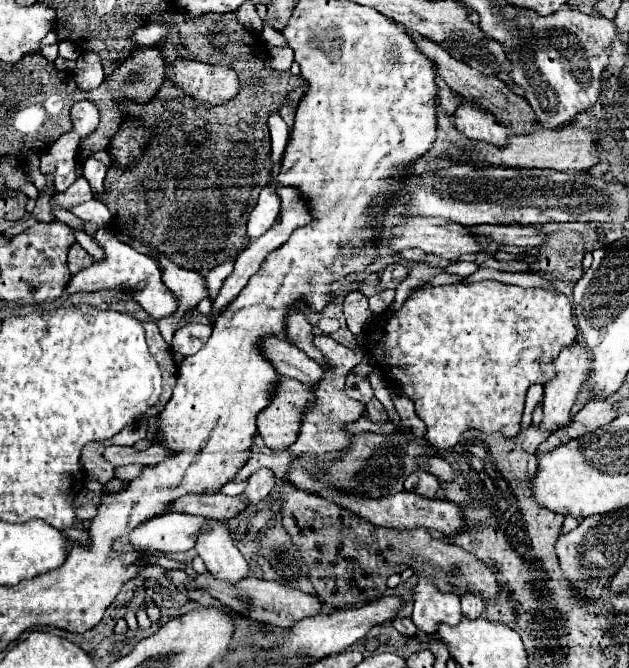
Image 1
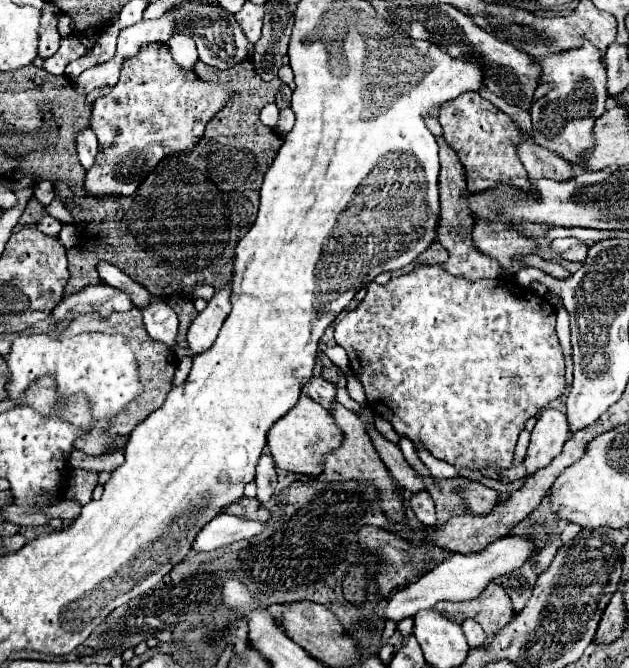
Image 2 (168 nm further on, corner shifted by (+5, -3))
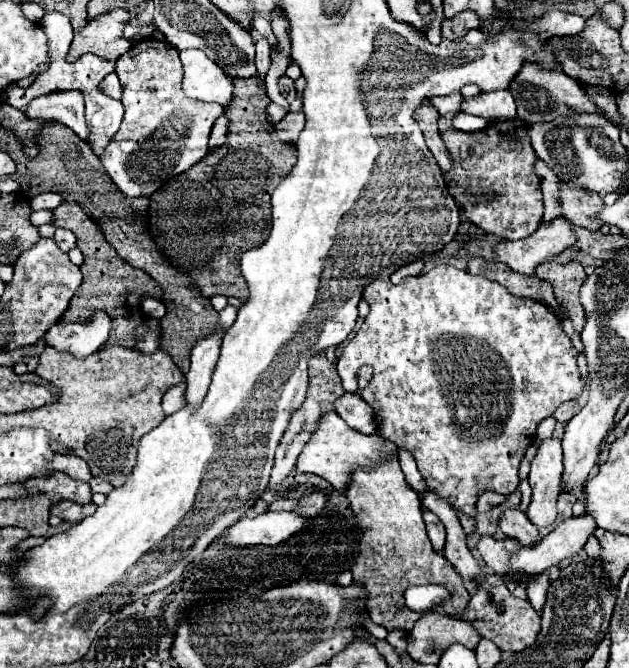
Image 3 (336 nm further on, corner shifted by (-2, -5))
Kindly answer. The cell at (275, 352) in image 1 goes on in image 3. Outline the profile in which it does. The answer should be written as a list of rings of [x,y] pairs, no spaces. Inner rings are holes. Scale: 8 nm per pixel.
[[[345,393],[345,395],[335,403],[335,411],[337,411],[337,415],[339,415],[349,427],[357,429],[359,433],[373,435],[375,429],[377,429],[373,409],[371,409],[359,395]]]

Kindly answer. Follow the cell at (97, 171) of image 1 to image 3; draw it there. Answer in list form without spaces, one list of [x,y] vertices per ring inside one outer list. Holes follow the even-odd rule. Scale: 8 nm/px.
[[[57,91],[43,97],[35,97],[27,105],[25,115],[29,119],[59,121],[73,129],[83,141],[87,141],[89,137],[89,127],[83,115],[83,93],[79,91]]]

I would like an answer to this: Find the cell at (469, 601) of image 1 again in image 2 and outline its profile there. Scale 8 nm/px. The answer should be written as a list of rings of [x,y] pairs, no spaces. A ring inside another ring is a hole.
[[[466,619],[466,621],[462,623],[462,629],[464,629],[466,641],[468,641],[470,647],[478,647],[478,645],[482,645],[482,643],[486,641],[486,635],[484,635],[480,623],[476,623],[474,619]]]

